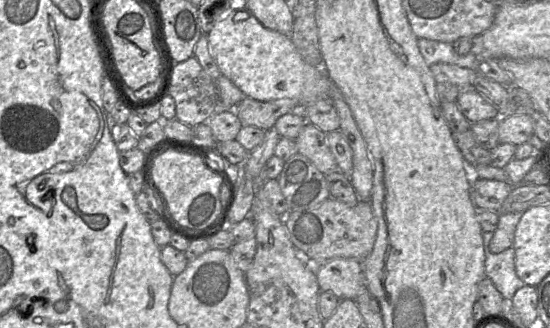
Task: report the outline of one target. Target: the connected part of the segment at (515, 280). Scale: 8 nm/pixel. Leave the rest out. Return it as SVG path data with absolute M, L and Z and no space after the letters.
M482 231L483 248L485 254L485 275L503 298L512 299L517 290L525 283L517 276L515 269L515 251L513 247L499 254L490 251L493 233Z

